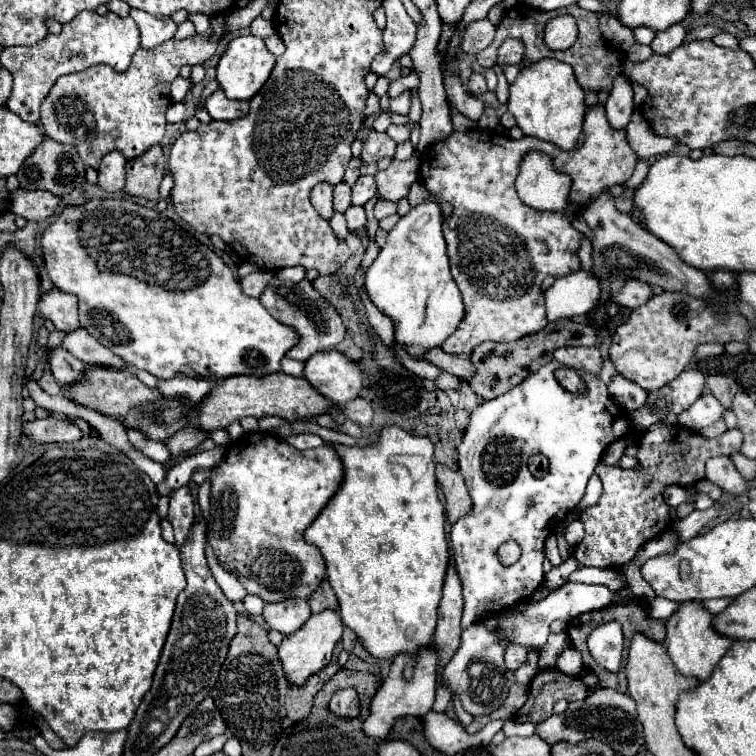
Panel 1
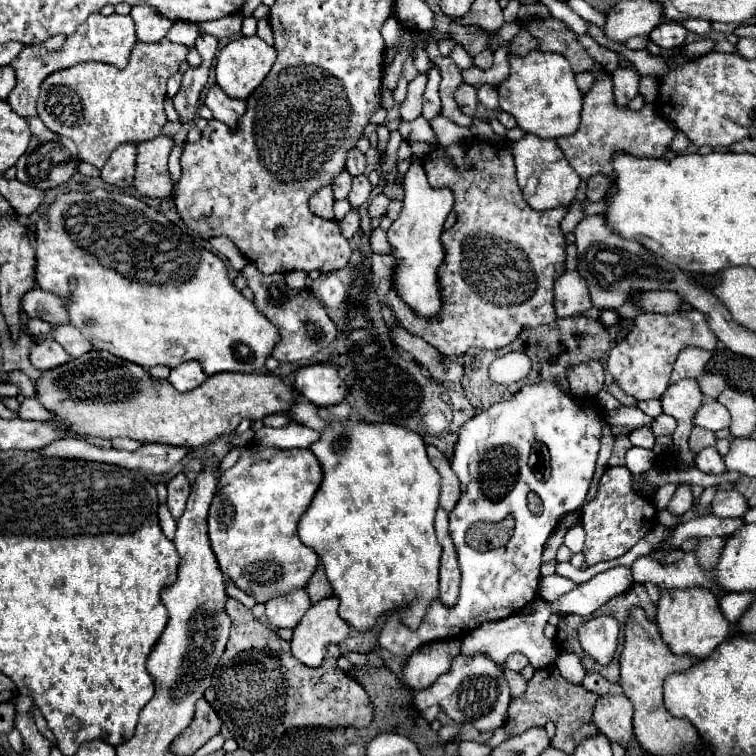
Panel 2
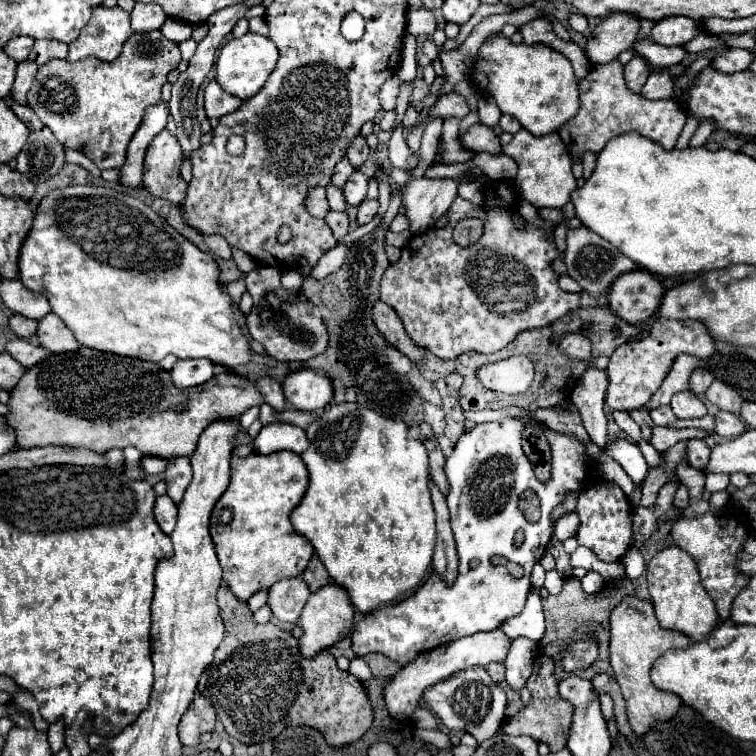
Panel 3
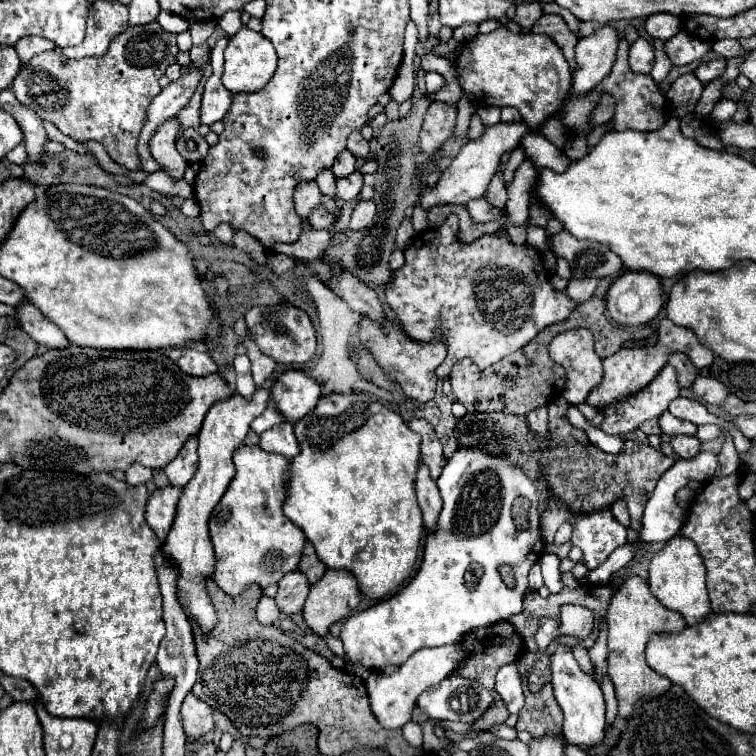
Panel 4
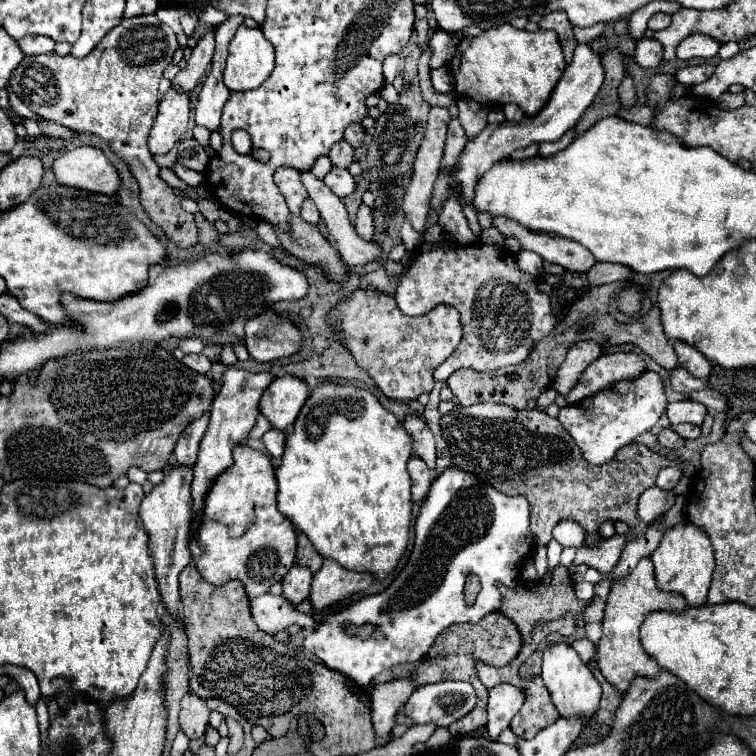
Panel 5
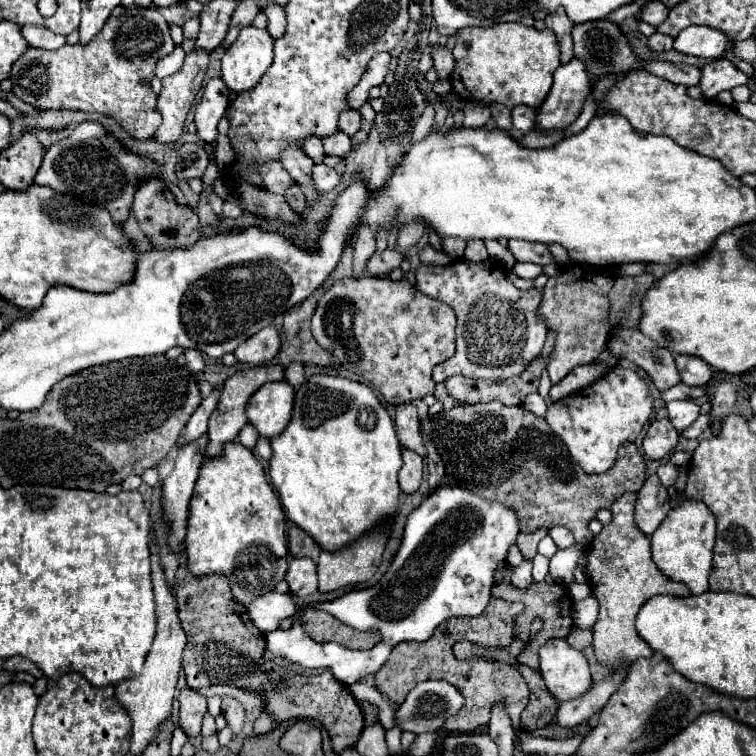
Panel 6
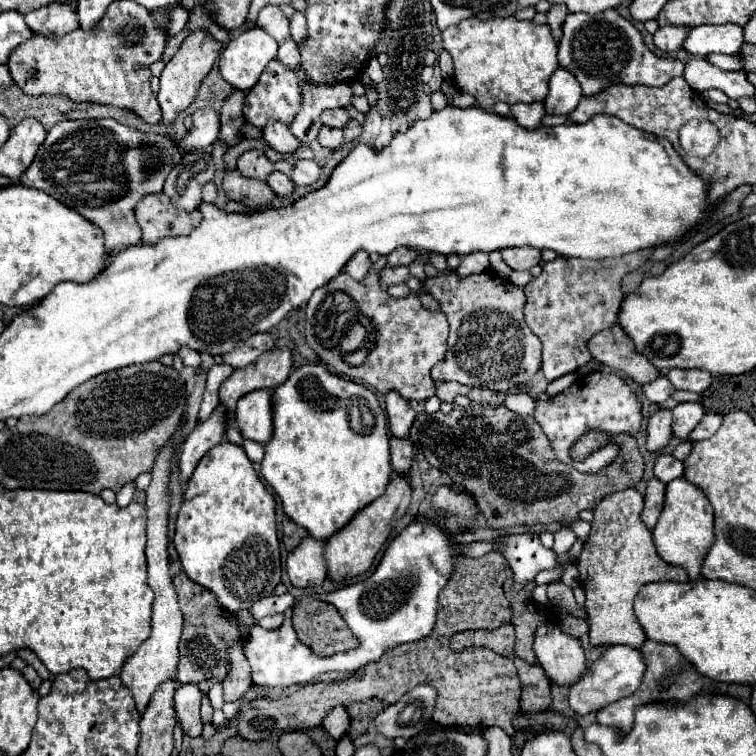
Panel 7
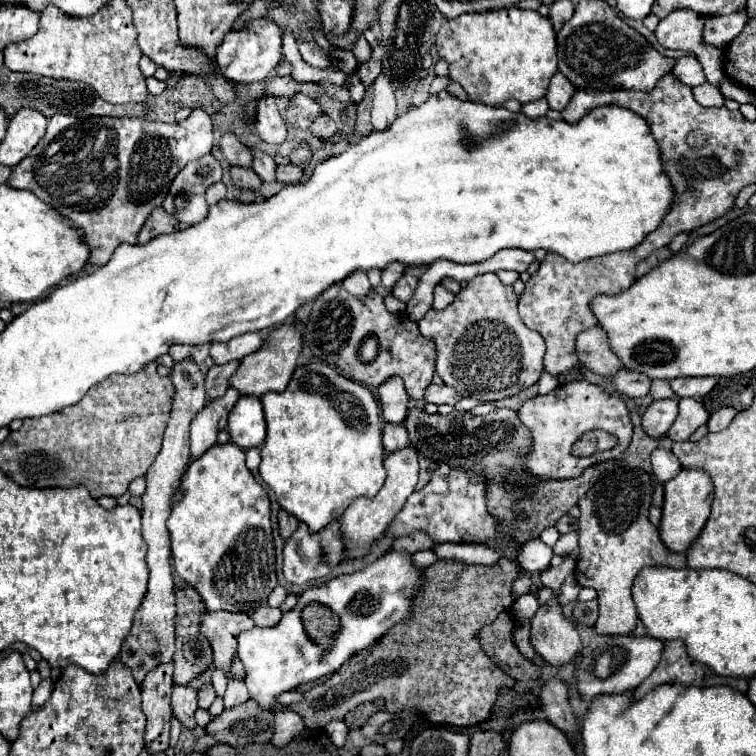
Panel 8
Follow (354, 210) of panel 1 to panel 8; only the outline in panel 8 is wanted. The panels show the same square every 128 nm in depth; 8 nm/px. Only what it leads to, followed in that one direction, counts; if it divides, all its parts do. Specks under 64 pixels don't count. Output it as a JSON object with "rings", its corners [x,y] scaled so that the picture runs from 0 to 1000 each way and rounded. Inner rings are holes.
{"rings":[[[331,196],[331,201],[333,201],[333,225],[336,225],[349,241],[362,241],[362,222],[365,222],[362,212],[360,212],[354,204],[344,201],[341,196]]]}

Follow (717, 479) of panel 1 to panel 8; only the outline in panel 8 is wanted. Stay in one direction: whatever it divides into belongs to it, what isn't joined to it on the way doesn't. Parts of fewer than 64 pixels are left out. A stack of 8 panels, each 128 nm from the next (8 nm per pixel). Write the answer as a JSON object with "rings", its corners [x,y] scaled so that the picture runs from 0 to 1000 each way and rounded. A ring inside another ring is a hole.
{"rings":[[[881,526],[881,529],[865,529],[852,550],[849,550],[849,566],[857,577],[873,579],[884,571],[884,566],[892,561],[897,550],[897,526]]]}

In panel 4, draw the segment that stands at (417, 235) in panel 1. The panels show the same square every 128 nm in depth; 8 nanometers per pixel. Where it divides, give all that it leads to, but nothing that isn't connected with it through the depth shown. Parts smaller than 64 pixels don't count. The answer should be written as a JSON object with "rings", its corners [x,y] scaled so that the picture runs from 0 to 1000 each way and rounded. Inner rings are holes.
{"rings":[[[659,161],[653,167],[646,167],[643,175],[630,183],[630,185],[619,185],[616,193],[608,198],[608,204],[601,209],[601,214],[587,225],[587,230],[579,238],[579,246],[574,251],[563,251],[556,259],[556,272],[561,272],[561,278],[577,272],[577,270],[608,270],[616,272],[622,265],[635,265],[640,262],[640,254],[659,222],[659,214],[667,204],[677,201],[690,180],[696,180],[698,175],[704,175],[698,167],[693,167],[690,161]]]}

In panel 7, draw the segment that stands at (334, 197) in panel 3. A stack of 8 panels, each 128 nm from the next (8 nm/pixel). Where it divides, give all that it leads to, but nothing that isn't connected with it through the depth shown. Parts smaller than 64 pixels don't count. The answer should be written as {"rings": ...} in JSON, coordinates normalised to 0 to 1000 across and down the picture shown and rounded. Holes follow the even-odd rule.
{"rings":[[[402,106],[397,111],[397,122],[399,122],[399,138],[392,148],[392,156],[384,167],[384,172],[397,188],[407,190],[407,188],[418,185],[421,172],[426,167],[426,161],[421,159],[423,148],[429,148],[434,143],[452,143],[452,140],[463,138],[466,122],[460,116],[460,111],[418,114],[418,111],[410,111],[407,106]]]}

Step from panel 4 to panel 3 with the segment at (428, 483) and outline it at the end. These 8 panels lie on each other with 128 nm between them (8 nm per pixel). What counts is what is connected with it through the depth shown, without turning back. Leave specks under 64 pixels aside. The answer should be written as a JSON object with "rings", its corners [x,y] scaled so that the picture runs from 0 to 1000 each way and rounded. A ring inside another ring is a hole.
{"rings":[[[574,638],[566,640],[569,653],[571,653],[571,667],[577,677],[577,725],[574,725],[574,741],[571,741],[571,754],[582,757],[593,770],[603,765],[606,754],[606,735],[603,735],[603,720],[601,709],[595,701],[595,680],[593,669],[587,661],[587,653],[579,648]]]}

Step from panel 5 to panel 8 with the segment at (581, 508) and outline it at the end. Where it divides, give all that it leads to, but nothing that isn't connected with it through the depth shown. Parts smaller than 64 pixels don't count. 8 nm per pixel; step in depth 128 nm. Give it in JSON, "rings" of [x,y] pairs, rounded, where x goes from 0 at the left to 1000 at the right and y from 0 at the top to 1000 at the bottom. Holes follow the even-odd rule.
{"rings":[[[545,540],[534,556],[534,563],[542,574],[542,585],[553,593],[553,598],[558,603],[563,603],[579,614],[593,614],[593,616],[603,616],[603,619],[630,619],[632,624],[643,627],[643,632],[648,635],[646,638],[646,659],[643,659],[646,677],[651,683],[656,683],[667,693],[664,701],[675,704],[680,709],[680,714],[688,720],[693,720],[696,714],[712,714],[714,704],[725,696],[733,696],[746,680],[751,680],[751,675],[765,664],[767,656],[772,656],[772,651],[778,651],[778,646],[791,635],[791,630],[796,624],[802,624],[804,616],[810,616],[804,611],[783,616],[765,635],[735,635],[735,638],[704,635],[704,630],[698,630],[690,622],[690,608],[701,593],[701,577],[698,577],[698,569],[688,561],[685,548],[672,540],[659,540],[659,542],[648,545],[646,550],[606,548],[606,545],[598,545],[595,550],[582,550],[582,548],[569,550],[556,540]]]}

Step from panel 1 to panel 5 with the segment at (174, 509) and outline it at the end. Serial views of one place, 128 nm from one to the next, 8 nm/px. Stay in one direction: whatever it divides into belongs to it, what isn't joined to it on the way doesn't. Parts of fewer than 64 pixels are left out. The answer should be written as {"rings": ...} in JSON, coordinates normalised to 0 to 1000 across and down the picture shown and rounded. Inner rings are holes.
{"rings":[[[270,545],[265,553],[254,556],[246,569],[241,571],[235,587],[233,587],[233,595],[230,595],[230,606],[235,614],[257,614],[259,611],[259,601],[262,601],[262,590],[265,590],[265,582],[275,566],[275,556],[278,556],[278,545]]]}

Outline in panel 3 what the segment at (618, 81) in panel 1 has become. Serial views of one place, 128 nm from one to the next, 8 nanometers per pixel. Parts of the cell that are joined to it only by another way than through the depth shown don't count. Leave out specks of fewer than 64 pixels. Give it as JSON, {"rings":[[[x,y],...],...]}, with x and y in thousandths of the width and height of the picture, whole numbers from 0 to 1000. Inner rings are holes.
{"rings":[[[839,74],[828,87],[825,87],[825,101],[831,108],[831,116],[839,122],[847,122],[849,114],[854,111],[854,103],[860,98],[857,79],[852,74]]]}

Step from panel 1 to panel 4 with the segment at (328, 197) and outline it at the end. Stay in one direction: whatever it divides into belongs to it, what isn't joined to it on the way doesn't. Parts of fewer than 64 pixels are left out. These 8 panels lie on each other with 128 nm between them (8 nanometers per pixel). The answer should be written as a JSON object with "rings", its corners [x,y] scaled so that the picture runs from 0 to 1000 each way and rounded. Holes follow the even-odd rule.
{"rings":[[[415,238],[407,241],[397,241],[389,251],[389,275],[392,283],[397,288],[407,288],[407,280],[413,280],[413,275],[423,272],[423,249],[418,246]]]}

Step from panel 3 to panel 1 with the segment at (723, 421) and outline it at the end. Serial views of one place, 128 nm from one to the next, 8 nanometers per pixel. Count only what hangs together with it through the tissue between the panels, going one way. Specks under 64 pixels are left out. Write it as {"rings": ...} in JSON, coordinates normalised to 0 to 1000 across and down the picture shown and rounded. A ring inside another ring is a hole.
{"rings":[[[931,521],[926,524],[926,529],[921,529],[921,534],[915,534],[915,540],[910,540],[897,550],[897,561],[907,569],[926,571],[947,561],[952,553],[958,553],[958,548],[960,540],[942,521]]]}

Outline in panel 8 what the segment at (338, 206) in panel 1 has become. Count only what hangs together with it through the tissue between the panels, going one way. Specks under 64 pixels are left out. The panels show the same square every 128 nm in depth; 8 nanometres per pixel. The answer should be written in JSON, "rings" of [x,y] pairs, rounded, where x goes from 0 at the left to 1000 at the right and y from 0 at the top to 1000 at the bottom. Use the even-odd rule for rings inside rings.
{"rings":[[[431,151],[418,153],[418,156],[413,159],[413,164],[410,164],[410,175],[413,175],[415,180],[421,180],[423,185],[442,180],[444,172],[447,172],[447,169],[444,169],[444,161],[442,161],[437,153],[431,153]]]}

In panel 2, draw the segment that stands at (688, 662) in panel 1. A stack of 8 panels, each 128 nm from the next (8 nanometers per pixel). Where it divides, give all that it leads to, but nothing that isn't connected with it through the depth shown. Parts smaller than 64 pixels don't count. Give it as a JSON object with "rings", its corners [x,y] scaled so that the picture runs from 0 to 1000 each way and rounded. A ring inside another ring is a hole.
{"rings":[[[894,778],[894,780],[870,780],[870,810],[868,825],[878,849],[892,865],[913,865],[918,870],[934,870],[955,847],[966,839],[966,823],[955,815],[950,791],[937,778]]]}

